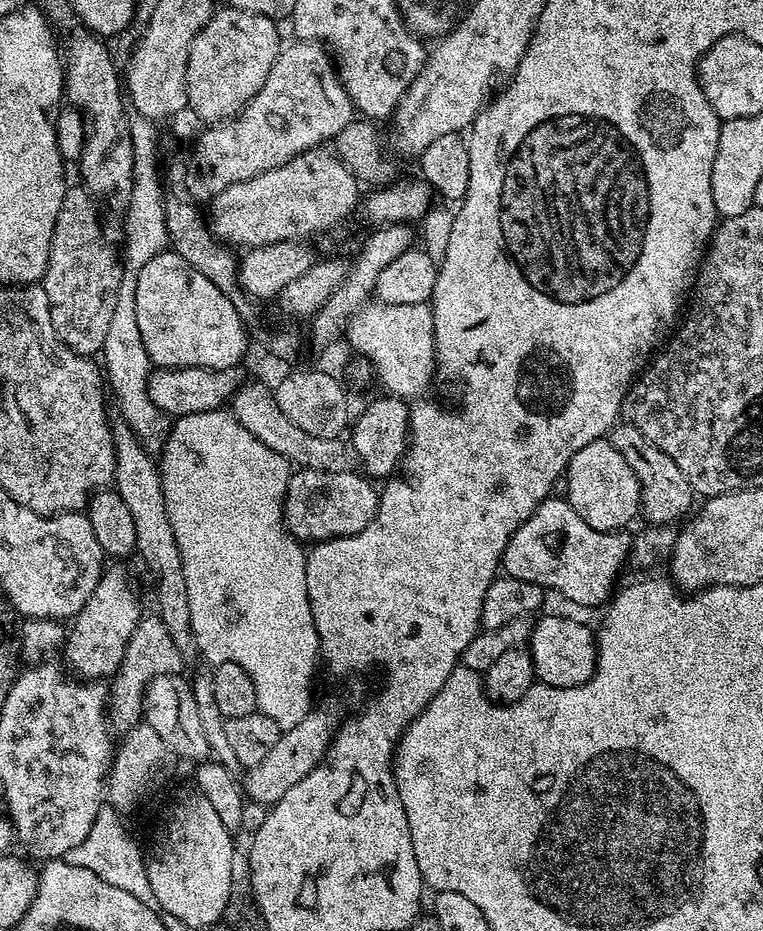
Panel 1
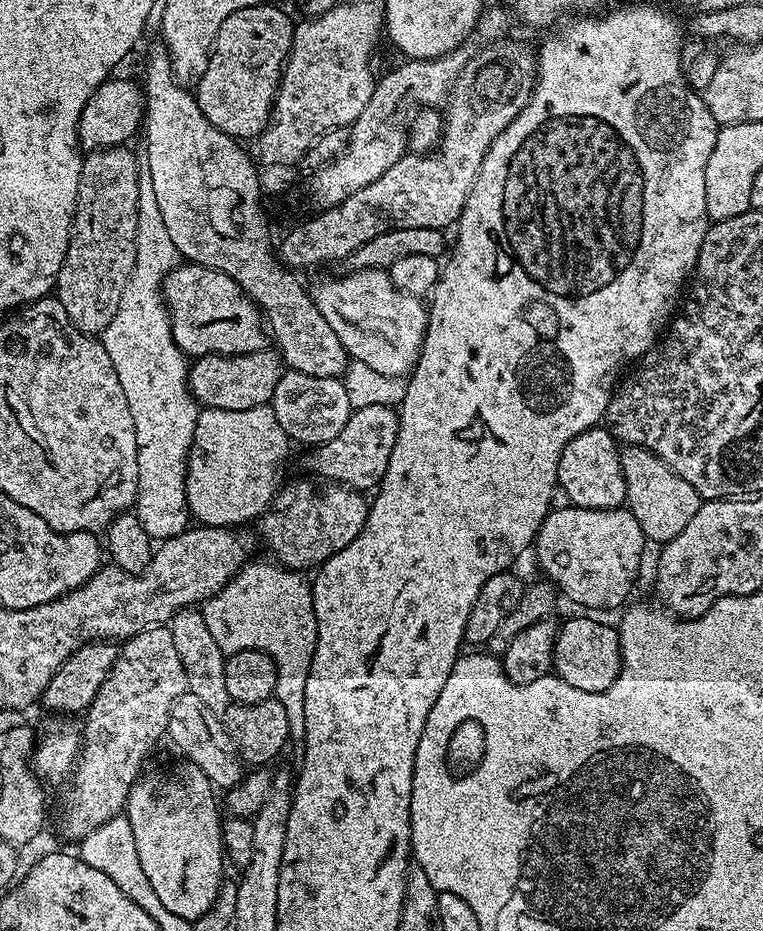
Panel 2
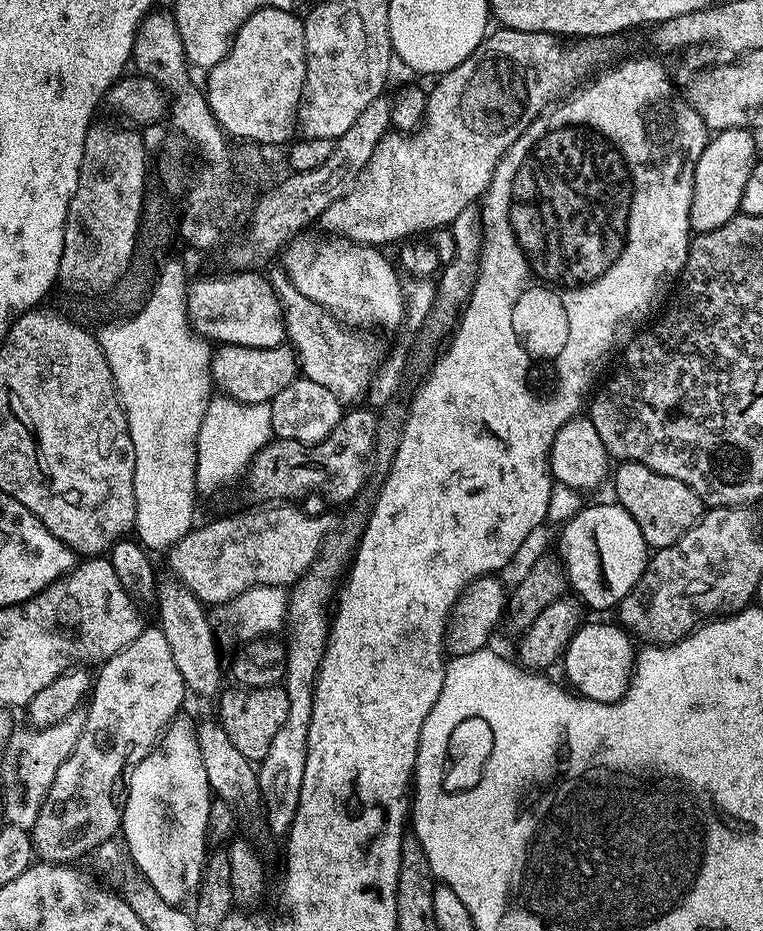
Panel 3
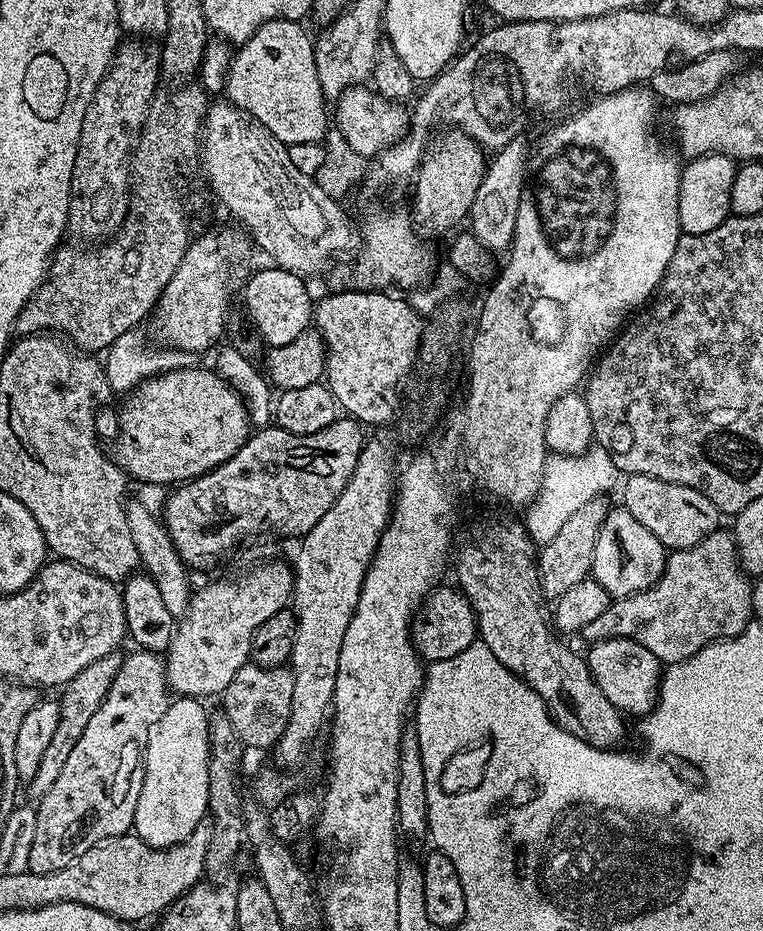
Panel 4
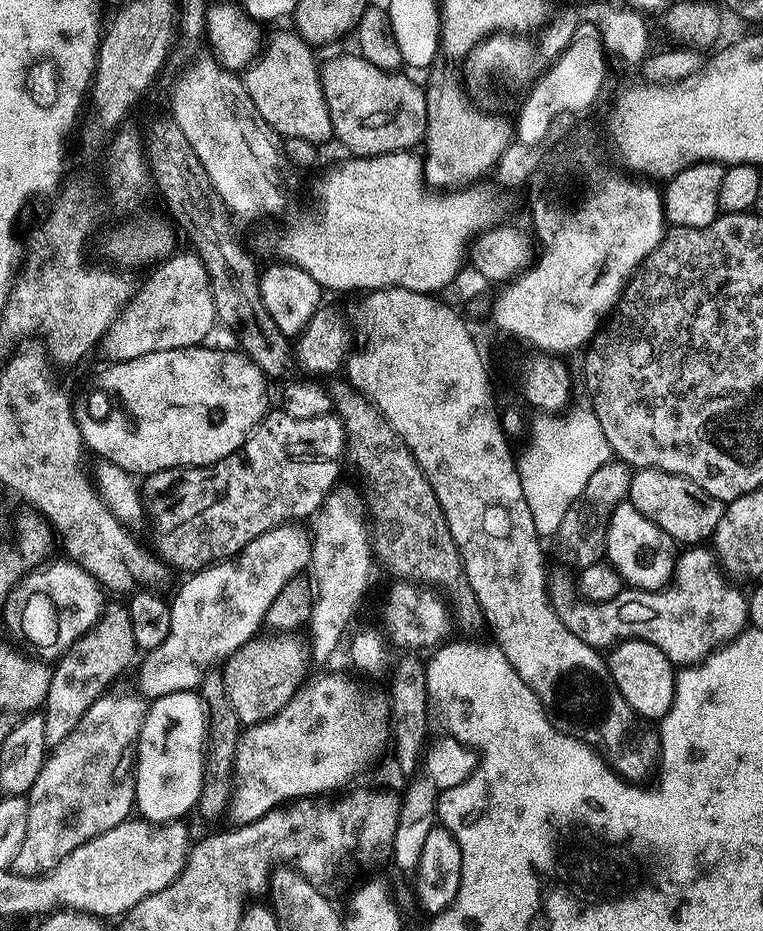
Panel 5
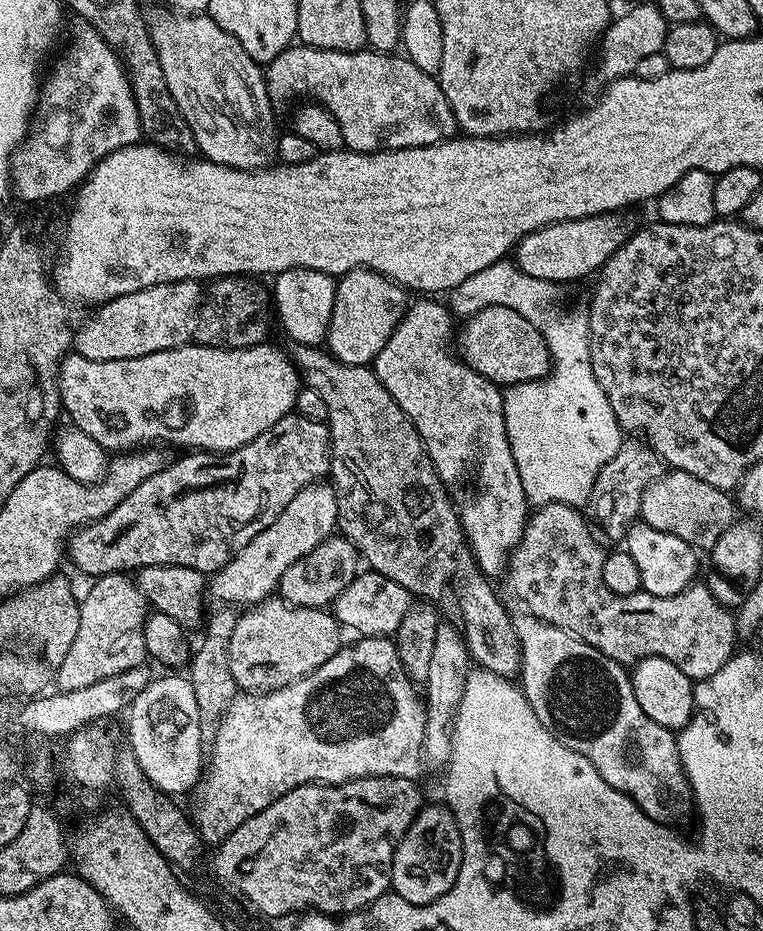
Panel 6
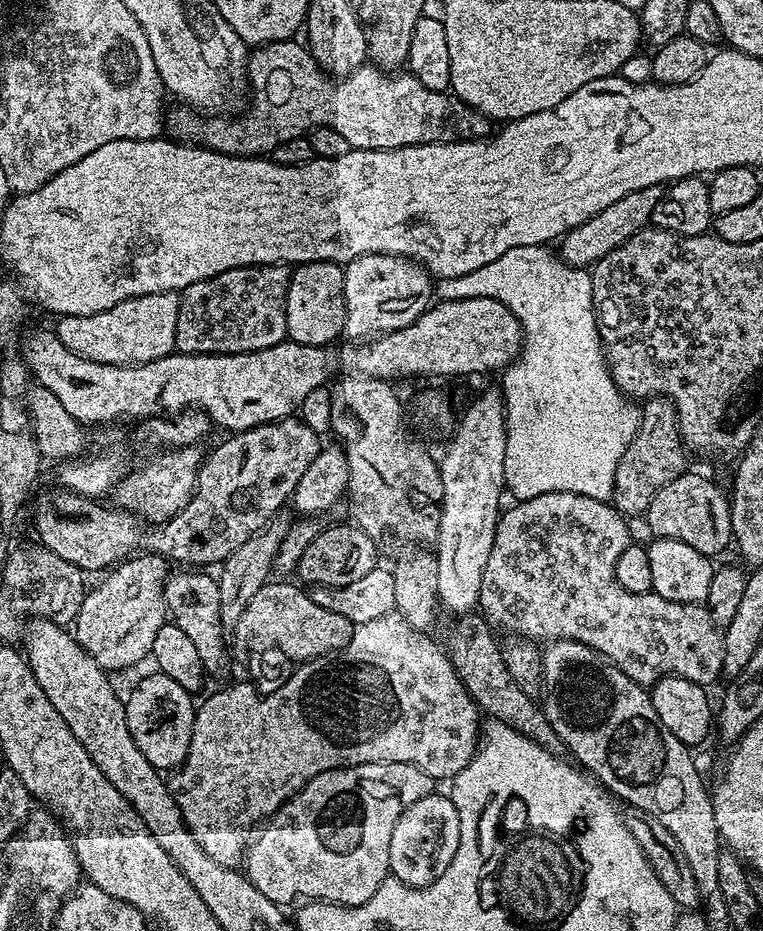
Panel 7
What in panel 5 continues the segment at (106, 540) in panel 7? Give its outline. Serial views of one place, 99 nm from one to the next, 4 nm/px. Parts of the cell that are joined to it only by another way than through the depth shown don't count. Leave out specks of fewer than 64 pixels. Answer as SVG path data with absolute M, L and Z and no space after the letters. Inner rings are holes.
M272 410L239 450L217 464L156 472L142 484L155 555L191 574L235 556L266 530L311 517L337 487L345 452L344 421L339 416L290 418Z

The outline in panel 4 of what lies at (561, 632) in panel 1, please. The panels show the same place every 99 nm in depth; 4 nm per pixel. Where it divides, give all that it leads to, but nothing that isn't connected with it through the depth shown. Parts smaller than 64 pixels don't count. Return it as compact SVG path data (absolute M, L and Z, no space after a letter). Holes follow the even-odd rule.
M612 636L609 640L597 640L586 652L588 669L592 680L598 684L598 690L606 694L616 709L621 713L650 712L658 699L662 679L662 662L646 646L621 636Z

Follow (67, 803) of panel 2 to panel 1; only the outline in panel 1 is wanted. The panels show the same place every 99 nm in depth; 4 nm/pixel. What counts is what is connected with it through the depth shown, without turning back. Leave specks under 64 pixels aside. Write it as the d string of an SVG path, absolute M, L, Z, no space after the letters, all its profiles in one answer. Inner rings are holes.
M141 615L134 634L130 634L130 642L126 646L126 654L120 663L120 669L110 680L110 695L106 705L111 727L117 733L127 734L141 723L144 714L144 695L159 676L174 676L186 664L186 658L174 646L174 638L170 638L170 630L160 621L159 615ZM120 731L120 732L119 732Z

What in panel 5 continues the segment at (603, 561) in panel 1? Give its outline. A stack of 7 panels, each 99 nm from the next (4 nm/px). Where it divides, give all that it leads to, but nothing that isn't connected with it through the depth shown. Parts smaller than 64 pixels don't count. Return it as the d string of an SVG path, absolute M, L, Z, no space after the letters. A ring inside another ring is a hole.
M623 503L616 507L612 519L608 521L607 563L620 571L625 585L636 590L655 592L667 585L676 570L678 545L650 518L646 518L633 504Z

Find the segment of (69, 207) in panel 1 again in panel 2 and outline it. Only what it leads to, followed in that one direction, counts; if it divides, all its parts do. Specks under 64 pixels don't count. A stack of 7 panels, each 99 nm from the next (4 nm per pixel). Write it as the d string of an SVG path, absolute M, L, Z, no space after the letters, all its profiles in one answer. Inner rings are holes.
M131 147L98 148L83 157L78 182L76 209L72 215L72 229L68 239L66 258L58 278L54 295L62 302L62 310L79 332L100 334L110 324L118 307L118 300L130 279L135 258L135 218L138 214L138 180L140 164Z

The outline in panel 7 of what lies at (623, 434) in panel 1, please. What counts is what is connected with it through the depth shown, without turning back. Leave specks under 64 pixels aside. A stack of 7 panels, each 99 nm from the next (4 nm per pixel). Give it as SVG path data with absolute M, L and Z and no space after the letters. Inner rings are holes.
M689 470L674 478L674 482L662 486L658 494L654 494L646 513L646 521L653 537L686 542L686 546L694 546L698 554L716 558L719 552L726 551L733 543L731 509L725 489L723 492L714 481L699 476L695 470Z

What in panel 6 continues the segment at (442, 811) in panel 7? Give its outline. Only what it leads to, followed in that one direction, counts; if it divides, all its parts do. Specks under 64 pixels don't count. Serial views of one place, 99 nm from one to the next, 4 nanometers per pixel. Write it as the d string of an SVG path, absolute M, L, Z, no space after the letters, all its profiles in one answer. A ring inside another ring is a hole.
M443 803L421 807L396 847L391 891L411 904L429 904L454 886L462 866L462 838L454 814Z

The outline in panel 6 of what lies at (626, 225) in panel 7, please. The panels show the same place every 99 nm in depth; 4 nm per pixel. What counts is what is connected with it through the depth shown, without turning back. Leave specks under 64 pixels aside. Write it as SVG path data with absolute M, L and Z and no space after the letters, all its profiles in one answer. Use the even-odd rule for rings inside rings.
M605 212L582 219L563 220L529 232L514 250L515 263L531 277L555 284L591 277L628 239L630 228L622 224L622 217L621 213Z

